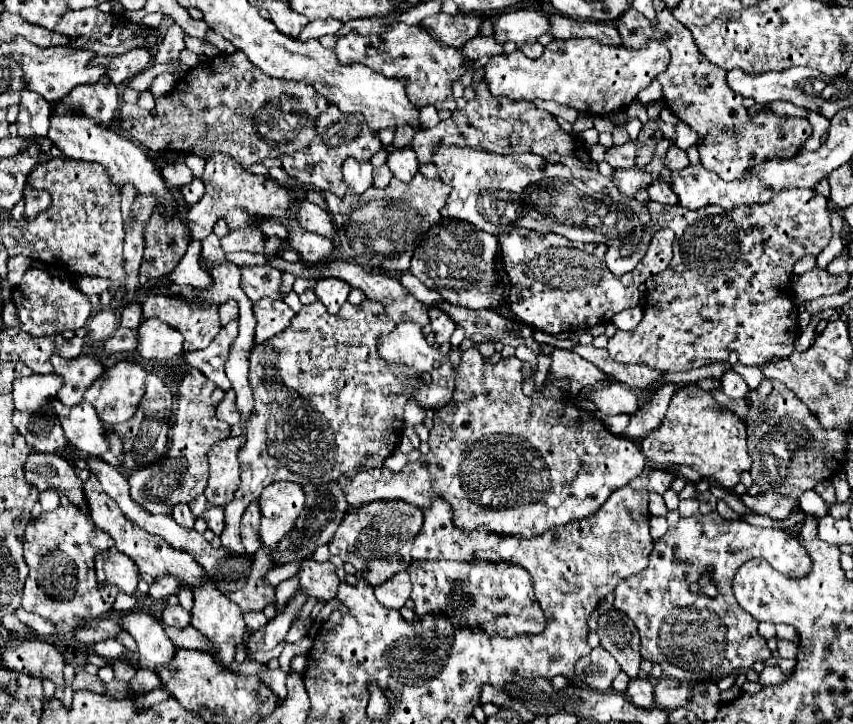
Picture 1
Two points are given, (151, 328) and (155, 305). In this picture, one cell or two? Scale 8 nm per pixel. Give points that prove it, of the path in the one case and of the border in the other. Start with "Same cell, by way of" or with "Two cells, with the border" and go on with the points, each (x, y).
Two cells, with the border (144, 319), (158, 318), (165, 322), (165, 324), (172, 326), (177, 332), (180, 332), (184, 338), (184, 351)

